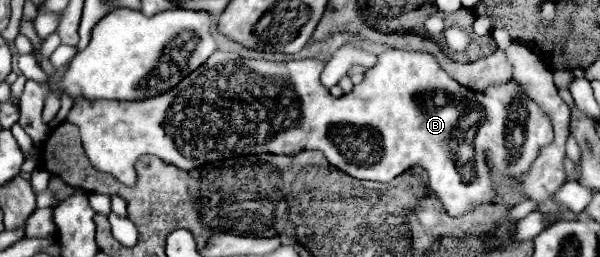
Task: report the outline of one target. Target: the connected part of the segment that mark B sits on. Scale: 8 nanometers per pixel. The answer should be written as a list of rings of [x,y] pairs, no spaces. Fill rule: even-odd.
[[[386,49],[378,55],[374,67],[370,67],[360,85],[354,91],[332,97],[330,91],[318,79],[318,67],[324,67],[320,59],[296,59],[296,61],[258,61],[246,59],[236,53],[214,51],[208,61],[186,75],[182,83],[166,91],[166,95],[154,95],[152,99],[134,101],[88,101],[76,97],[66,121],[76,123],[82,133],[82,145],[90,163],[106,173],[112,173],[120,183],[132,187],[136,183],[134,163],[140,155],[156,155],[166,163],[180,169],[194,169],[202,161],[216,161],[232,157],[234,153],[300,153],[304,149],[320,149],[328,155],[328,161],[356,179],[368,181],[392,181],[414,163],[422,165],[430,173],[430,187],[444,203],[450,215],[462,215],[472,205],[490,203],[498,189],[498,179],[516,179],[528,171],[530,163],[540,153],[542,145],[552,143],[554,131],[548,113],[530,99],[526,87],[514,79],[492,85],[484,91],[472,91],[458,85],[436,61],[434,55],[424,51]],[[436,97],[442,97],[442,105]],[[470,121],[480,121],[472,149],[462,131],[470,131]]]

